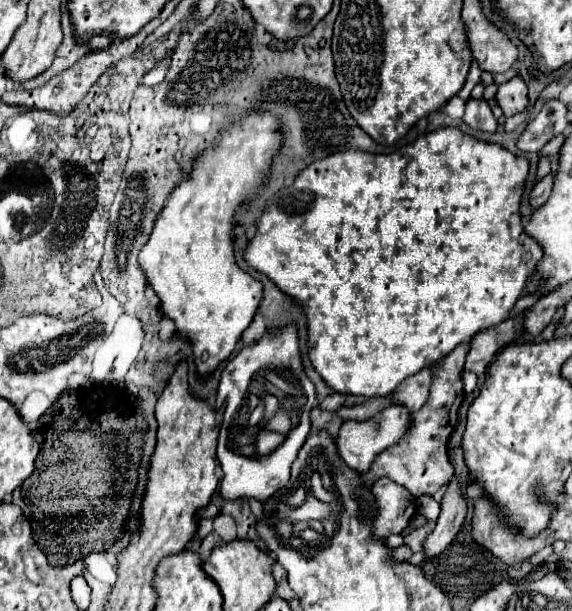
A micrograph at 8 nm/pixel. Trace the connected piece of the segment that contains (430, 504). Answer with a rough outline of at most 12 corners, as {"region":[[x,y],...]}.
{"region":[[432,496],[418,499],[418,513],[437,521],[440,503]]}

